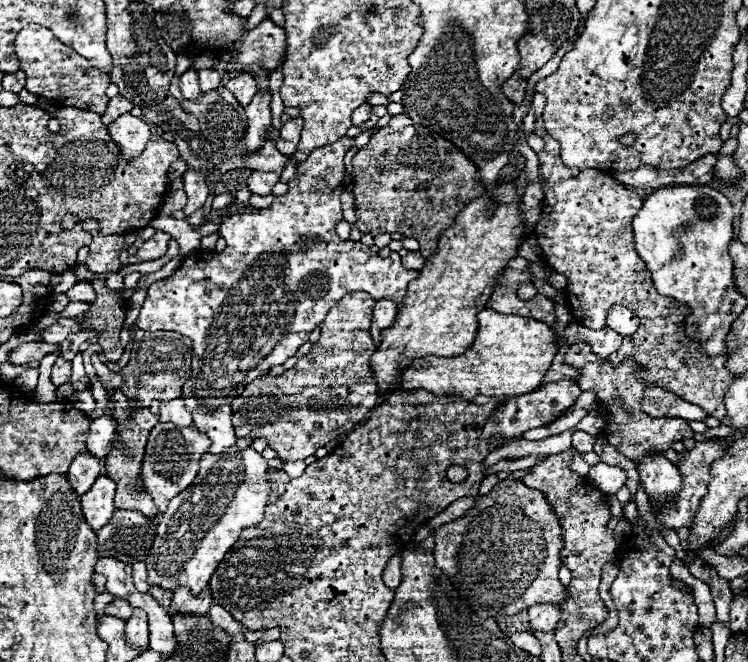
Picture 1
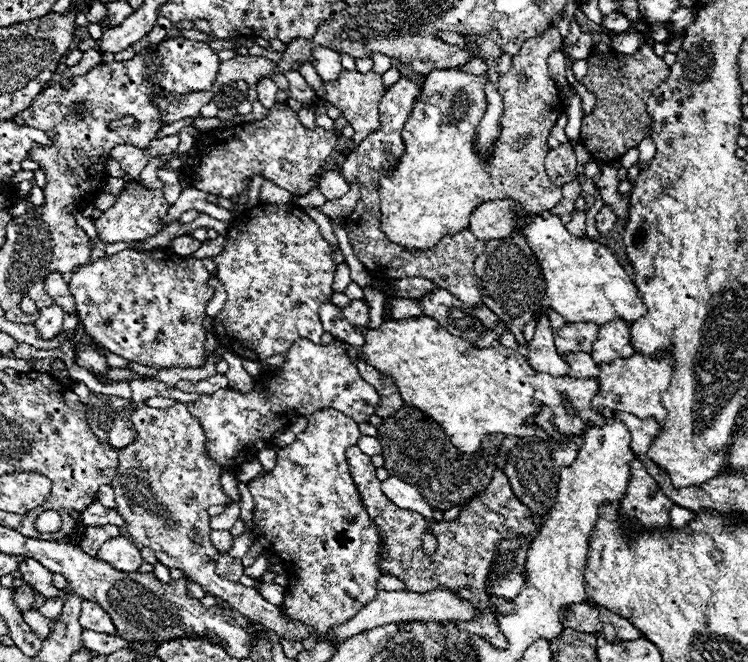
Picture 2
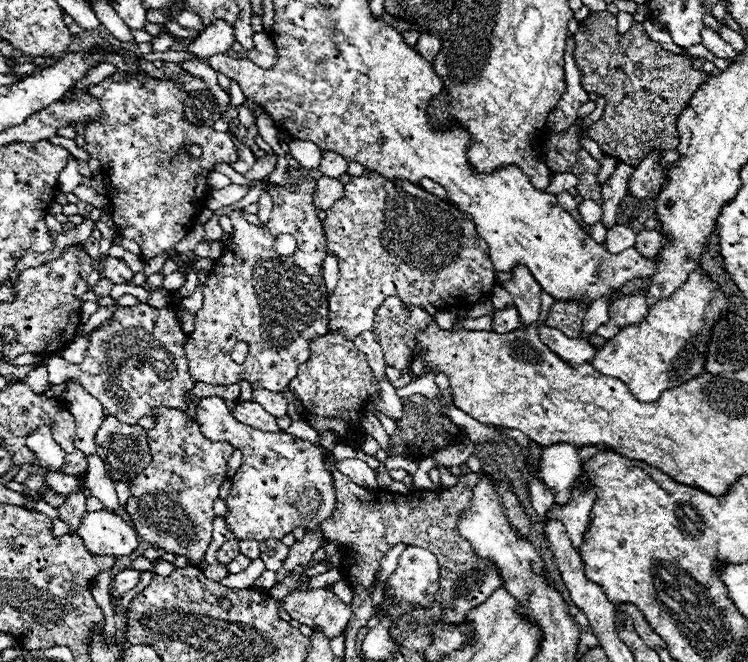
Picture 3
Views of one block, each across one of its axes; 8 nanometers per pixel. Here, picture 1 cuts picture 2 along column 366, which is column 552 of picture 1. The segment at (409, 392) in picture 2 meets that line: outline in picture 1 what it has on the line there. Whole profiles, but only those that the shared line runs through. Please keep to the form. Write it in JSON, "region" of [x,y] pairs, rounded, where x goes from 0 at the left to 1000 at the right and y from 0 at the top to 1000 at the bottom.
{"region":[[[644,468],[639,474],[639,489],[636,514],[623,535],[607,541],[567,538],[553,544],[537,565],[537,586],[567,586],[583,598],[607,595],[623,604],[639,595],[690,598],[714,592],[743,538],[743,502],[727,486],[690,474],[666,474],[663,468]]]}

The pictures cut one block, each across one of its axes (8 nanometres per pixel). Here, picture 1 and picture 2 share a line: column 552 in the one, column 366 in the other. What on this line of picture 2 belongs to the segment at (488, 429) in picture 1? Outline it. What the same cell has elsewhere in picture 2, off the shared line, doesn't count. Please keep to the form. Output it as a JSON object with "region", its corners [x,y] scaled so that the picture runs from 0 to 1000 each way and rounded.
{"region":[[[396,514],[390,526],[382,532],[382,550],[372,556],[369,562],[350,565],[340,574],[340,589],[332,595],[324,595],[318,589],[291,589],[281,598],[267,598],[265,607],[251,610],[251,622],[270,634],[273,653],[278,659],[278,686],[299,707],[299,710],[316,710],[329,692],[342,686],[345,680],[364,671],[366,653],[382,647],[390,640],[398,628],[414,628],[422,619],[430,616],[449,616],[460,622],[460,628],[471,628],[479,640],[492,637],[492,631],[500,625],[500,616],[505,610],[505,592],[481,571],[476,550],[471,550],[463,538],[463,526],[452,517],[444,517],[439,523],[417,520],[414,514]]]}

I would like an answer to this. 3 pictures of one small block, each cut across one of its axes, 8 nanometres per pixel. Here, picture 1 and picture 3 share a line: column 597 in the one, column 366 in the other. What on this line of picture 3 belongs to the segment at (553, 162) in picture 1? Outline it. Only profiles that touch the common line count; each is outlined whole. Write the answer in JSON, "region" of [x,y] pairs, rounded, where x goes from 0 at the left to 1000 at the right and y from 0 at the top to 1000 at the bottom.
{"region":[[[487,257],[484,266],[479,269],[468,269],[465,278],[460,278],[460,296],[441,314],[436,317],[436,329],[430,332],[433,338],[433,356],[436,356],[436,378],[452,390],[452,402],[455,402],[455,423],[449,438],[441,444],[441,498],[457,498],[460,508],[465,508],[465,514],[473,514],[484,498],[495,498],[497,495],[497,480],[503,465],[508,465],[508,459],[519,450],[519,447],[532,447],[535,453],[540,453],[545,462],[583,462],[586,468],[596,465],[596,462],[612,462],[612,459],[634,459],[639,456],[644,447],[652,447],[658,441],[660,432],[660,399],[655,396],[655,384],[652,384],[652,369],[639,356],[634,335],[626,329],[626,323],[615,320],[610,311],[591,305],[588,299],[583,299],[580,293],[570,290],[567,284],[561,284],[559,278],[551,278],[545,272],[516,272],[513,266],[508,266],[505,260],[497,257]]]}

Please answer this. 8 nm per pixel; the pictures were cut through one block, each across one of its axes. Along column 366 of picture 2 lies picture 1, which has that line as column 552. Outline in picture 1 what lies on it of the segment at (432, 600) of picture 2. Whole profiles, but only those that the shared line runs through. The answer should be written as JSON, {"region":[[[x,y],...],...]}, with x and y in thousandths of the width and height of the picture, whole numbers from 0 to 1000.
{"region":[[[714,912],[706,918],[709,952],[735,955],[749,937],[749,918],[743,912]]]}

